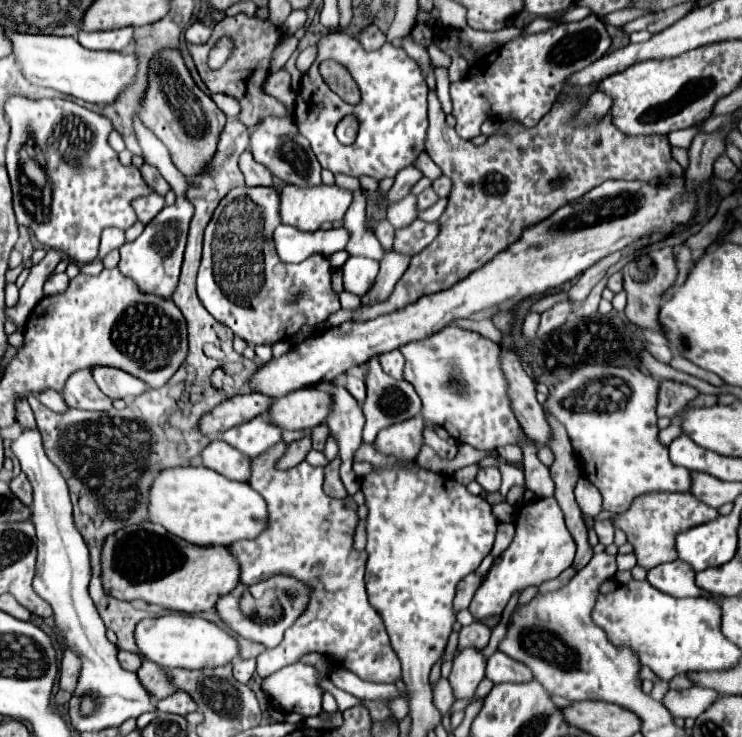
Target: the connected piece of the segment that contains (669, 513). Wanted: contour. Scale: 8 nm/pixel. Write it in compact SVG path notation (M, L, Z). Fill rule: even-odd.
M649 492L643 496L637 496L631 504L631 508L619 516L613 516L613 526L617 530L623 530L627 540L633 544L633 552L637 556L639 566L645 570L651 570L653 566L659 566L663 562L677 560L675 552L675 536L677 532L683 532L691 526L699 526L703 522L711 522L719 516L719 512L701 500L697 500L691 492L679 494L679 492Z

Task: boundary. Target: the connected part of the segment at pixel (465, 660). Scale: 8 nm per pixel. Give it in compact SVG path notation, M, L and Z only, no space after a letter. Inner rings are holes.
M463 648L453 660L453 670L449 676L455 688L455 698L471 698L479 682L485 678L487 658L477 648Z

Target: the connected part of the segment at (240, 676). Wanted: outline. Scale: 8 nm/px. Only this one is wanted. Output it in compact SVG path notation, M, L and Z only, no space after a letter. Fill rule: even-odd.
M237 660L233 664L233 676L241 684L247 684L249 678L253 676L253 672L255 672L255 660Z

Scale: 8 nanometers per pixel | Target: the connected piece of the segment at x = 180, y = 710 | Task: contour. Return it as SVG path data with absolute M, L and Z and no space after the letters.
M177 690L177 692L173 692L171 696L159 700L159 702L157 702L157 710L159 710L159 712L169 712L169 714L181 714L181 716L185 716L185 714L189 714L189 712L195 712L197 706L195 706L195 702L191 700L191 696L187 696L185 692Z

